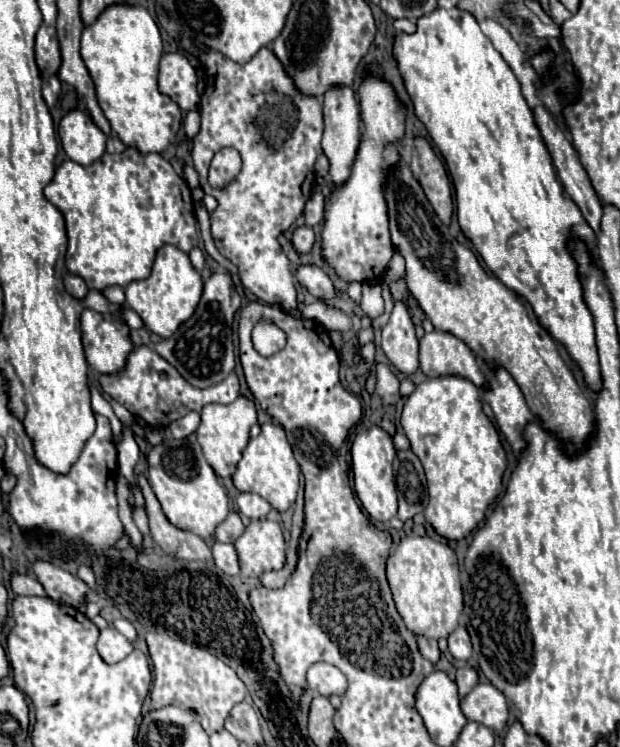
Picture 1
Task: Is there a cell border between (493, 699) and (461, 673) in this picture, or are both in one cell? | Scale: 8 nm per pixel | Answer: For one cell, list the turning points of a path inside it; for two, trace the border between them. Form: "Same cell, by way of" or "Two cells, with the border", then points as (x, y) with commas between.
Two cells, with the border (461, 697), (469, 694), (472, 688), (481, 681)

